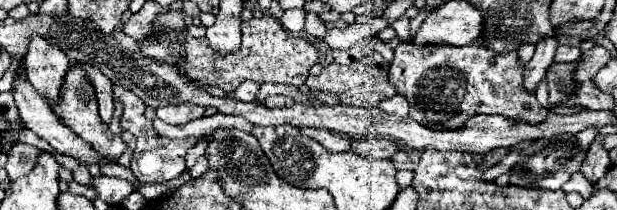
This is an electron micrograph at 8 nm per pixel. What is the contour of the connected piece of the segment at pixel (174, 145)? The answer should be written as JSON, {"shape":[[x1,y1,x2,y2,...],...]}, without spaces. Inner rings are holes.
{"shape":[[113,85,113,99,123,103,121,127,137,137,137,147,135,147,135,153,131,159,131,171,137,177,137,181,139,183,165,183,165,181,181,175,185,171,185,153,197,143,197,139,195,137,165,139,165,137,157,135,153,129,153,123,149,119,145,119,145,115,143,115,145,103,141,101,141,97,137,97,135,93,131,93,129,89,125,89,121,85]]}

